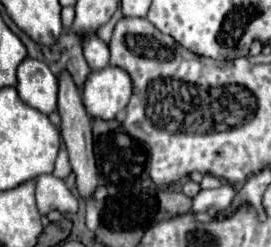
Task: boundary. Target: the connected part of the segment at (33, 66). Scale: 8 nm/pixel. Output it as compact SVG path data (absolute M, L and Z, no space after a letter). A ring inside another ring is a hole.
M25 58L17 68L17 80L17 92L25 104L43 114L57 110L59 82L45 62Z

